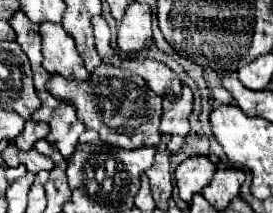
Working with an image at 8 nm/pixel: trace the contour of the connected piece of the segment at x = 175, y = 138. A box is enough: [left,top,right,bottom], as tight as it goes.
[161,84,193,154]

